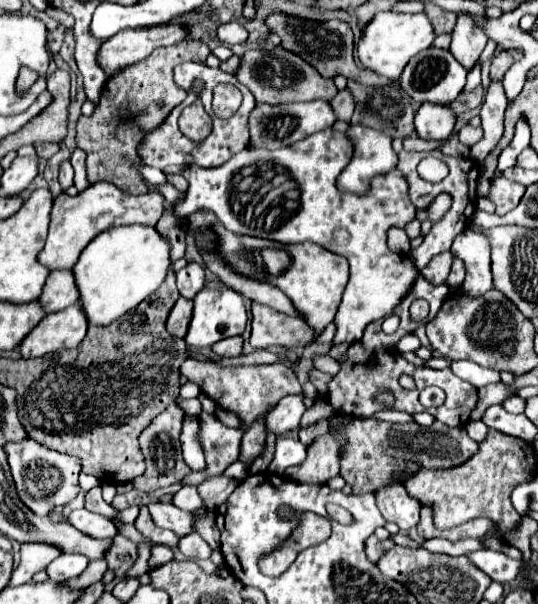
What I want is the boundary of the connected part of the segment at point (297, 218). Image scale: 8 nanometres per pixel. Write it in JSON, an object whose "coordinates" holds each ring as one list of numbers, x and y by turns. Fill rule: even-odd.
{"coordinates":[[333,128,321,130,281,150,245,148,237,152,237,156,233,156,231,160,227,160,225,164,217,168,201,168,201,166,181,168,181,174,189,182,189,190,185,192,183,204,175,208,175,212,183,218,201,208,211,210,217,216,217,220,225,224,229,232,237,232,243,236,267,238,267,240,275,240,283,244,297,244,297,242,311,240,335,254,345,256,349,260,351,274,349,274,349,284,343,292,341,306,335,316,337,334,335,334,333,344,361,340,365,326,379,318,389,316,419,276,419,270,407,256,395,254,387,246,389,228,403,228,407,222,415,220,415,214,417,214,417,208,409,200,409,190,407,190,409,186,407,186,405,174,393,168,393,172,375,176,371,180,369,192,361,196,351,194,351,192,341,192,337,190,335,182,337,182,339,172,345,170,351,158,353,158,353,142,349,140,345,132,337,132]]}

